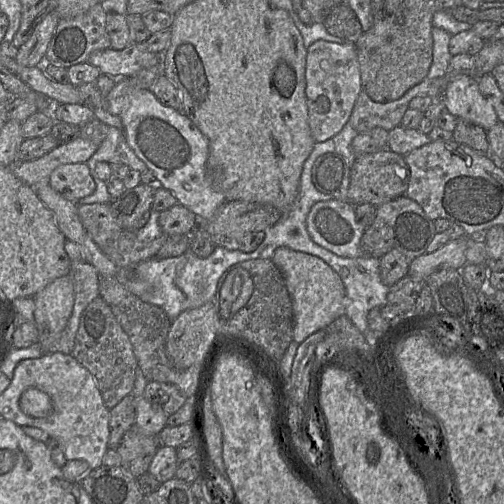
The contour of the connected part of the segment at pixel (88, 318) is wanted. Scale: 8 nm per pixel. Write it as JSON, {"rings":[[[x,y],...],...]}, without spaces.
{"rings":[[[100,296],[81,313],[71,355],[92,374],[108,409],[132,392],[138,368],[133,347],[110,306]]]}

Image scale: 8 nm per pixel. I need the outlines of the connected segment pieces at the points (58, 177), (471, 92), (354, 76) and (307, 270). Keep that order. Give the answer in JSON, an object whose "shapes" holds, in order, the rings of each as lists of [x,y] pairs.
{"shapes":[[[[85,162],[58,166],[50,174],[49,185],[72,202],[91,195],[96,188],[96,183]]],[[[450,74],[442,95],[445,109],[458,119],[467,120],[489,131],[499,122],[493,105],[482,95],[478,78],[467,74]]],[[[315,41],[307,48],[305,76],[310,132],[315,142],[324,142],[332,139],[346,125],[362,90],[355,44]]],[[[278,247],[271,260],[282,272],[291,298],[294,315],[293,339],[297,343],[300,344],[316,331],[325,329],[335,319],[344,314],[346,297],[344,283],[336,271],[324,260],[317,256],[295,251],[287,247]]]]}

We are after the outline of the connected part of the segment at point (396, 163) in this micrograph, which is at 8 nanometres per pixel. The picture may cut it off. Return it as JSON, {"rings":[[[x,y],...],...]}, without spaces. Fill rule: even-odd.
{"rings":[[[383,148],[374,153],[358,155],[350,168],[348,200],[353,205],[370,203],[376,207],[403,196],[409,185],[409,167],[404,156]]]}

